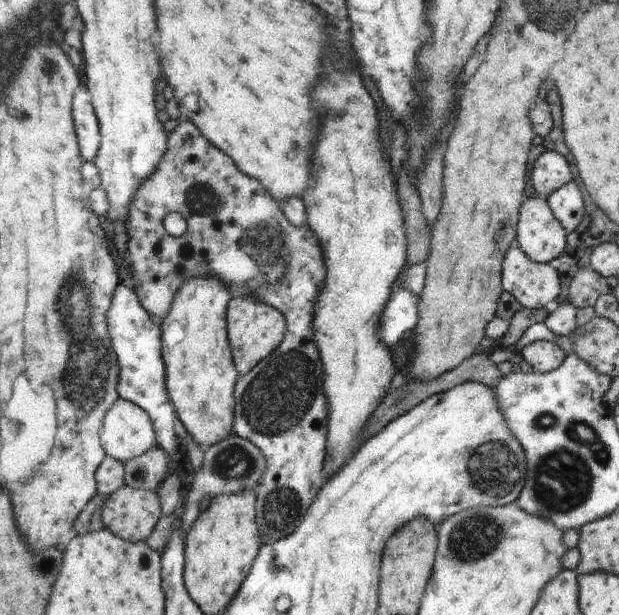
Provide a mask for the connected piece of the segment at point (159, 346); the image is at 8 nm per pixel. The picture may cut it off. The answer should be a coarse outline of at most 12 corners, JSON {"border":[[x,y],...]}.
{"border":[[122,283],[110,316],[119,392],[151,413],[180,461],[163,326]]}

